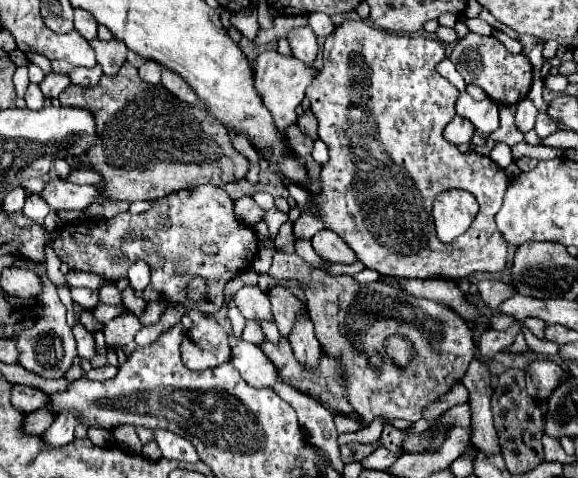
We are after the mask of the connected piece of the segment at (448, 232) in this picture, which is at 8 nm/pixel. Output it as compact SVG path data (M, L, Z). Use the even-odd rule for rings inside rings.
M450 189L434 199L432 217L436 223L438 237L442 241L452 241L462 235L478 213L478 201L468 191Z

